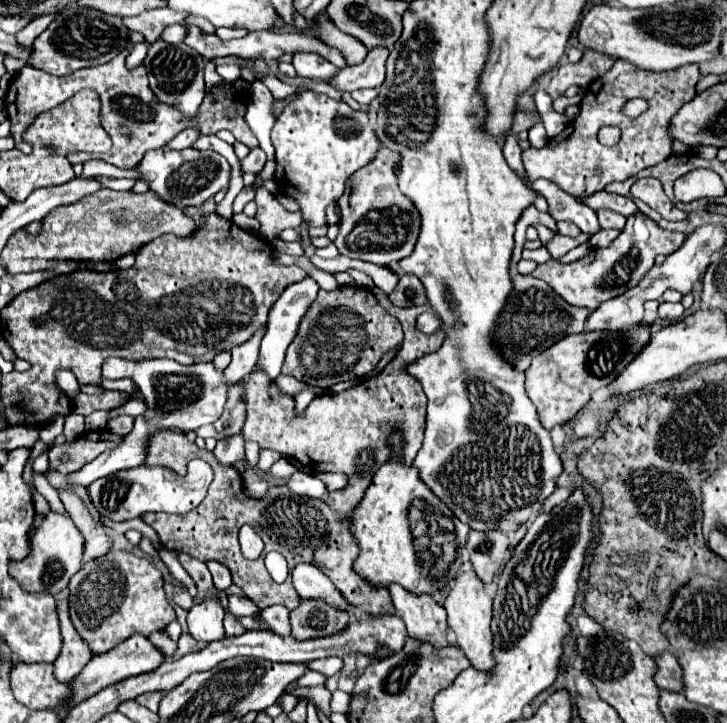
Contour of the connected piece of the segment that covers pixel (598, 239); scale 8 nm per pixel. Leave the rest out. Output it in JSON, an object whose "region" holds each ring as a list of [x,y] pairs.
{"region":[[[599,231],[589,239],[589,243],[591,243],[591,247],[607,247],[609,243],[613,243],[617,239],[617,235],[619,235],[619,231]]]}

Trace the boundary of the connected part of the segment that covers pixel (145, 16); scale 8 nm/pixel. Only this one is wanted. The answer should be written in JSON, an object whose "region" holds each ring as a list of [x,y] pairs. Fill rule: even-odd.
{"region":[[[167,7],[165,9],[153,9],[153,11],[145,11],[145,13],[139,13],[135,17],[127,17],[123,19],[125,21],[125,27],[129,27],[131,31],[139,31],[145,35],[145,39],[149,43],[153,43],[165,27],[169,25],[175,25],[175,23],[183,23],[187,15],[177,15],[173,11],[169,11]]]}

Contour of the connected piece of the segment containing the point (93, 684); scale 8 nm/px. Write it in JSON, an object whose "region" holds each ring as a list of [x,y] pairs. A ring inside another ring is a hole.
{"region":[[[133,635],[133,637],[125,639],[123,643],[119,643],[117,647],[113,647],[111,651],[107,651],[107,653],[103,653],[103,655],[95,655],[95,657],[83,667],[83,671],[71,681],[72,691],[71,695],[69,695],[69,699],[67,699],[67,705],[69,705],[69,707],[75,707],[75,705],[81,703],[83,699],[95,695],[97,691],[101,691],[101,689],[105,689],[105,687],[109,687],[109,685],[113,685],[113,683],[119,683],[119,681],[123,681],[123,679],[127,679],[127,677],[133,677],[133,675],[141,675],[141,673],[145,673],[145,671],[153,671],[161,661],[163,661],[163,655],[149,643],[147,637],[143,637],[143,635]]]}

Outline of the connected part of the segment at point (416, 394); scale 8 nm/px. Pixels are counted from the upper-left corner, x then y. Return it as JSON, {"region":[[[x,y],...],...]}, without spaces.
{"region":[[[373,287],[373,295],[377,297],[379,305],[399,319],[405,333],[405,345],[395,355],[395,359],[375,377],[363,379],[359,385],[331,395],[315,397],[313,403],[307,407],[305,415],[299,417],[293,411],[295,401],[287,395],[283,395],[273,379],[265,379],[261,373],[251,373],[245,379],[241,379],[241,399],[247,407],[247,419],[241,427],[241,435],[245,441],[255,441],[261,449],[273,449],[281,455],[295,457],[301,465],[313,467],[315,471],[329,471],[329,473],[345,473],[347,475],[347,487],[341,491],[329,493],[325,503],[341,515],[349,525],[353,509],[359,505],[361,497],[365,495],[365,489],[369,487],[375,471],[389,459],[387,449],[387,437],[393,427],[401,427],[405,431],[405,461],[411,463],[421,447],[423,441],[423,429],[425,429],[425,407],[427,399],[421,391],[421,385],[417,379],[405,375],[403,367],[405,363],[419,359],[421,355],[437,351],[441,347],[441,331],[433,335],[419,333],[415,329],[415,319],[423,311],[429,309],[429,305],[419,307],[397,307],[389,301],[387,293]]]}

